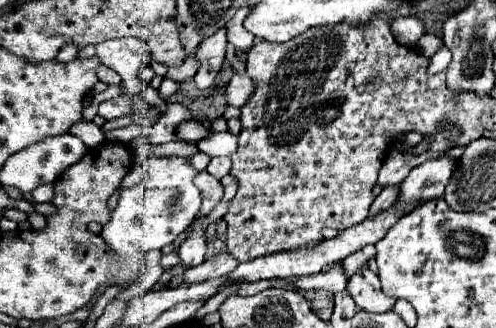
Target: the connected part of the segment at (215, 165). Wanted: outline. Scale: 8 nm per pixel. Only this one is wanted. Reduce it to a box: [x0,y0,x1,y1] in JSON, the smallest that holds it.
[206,158,230,180]

